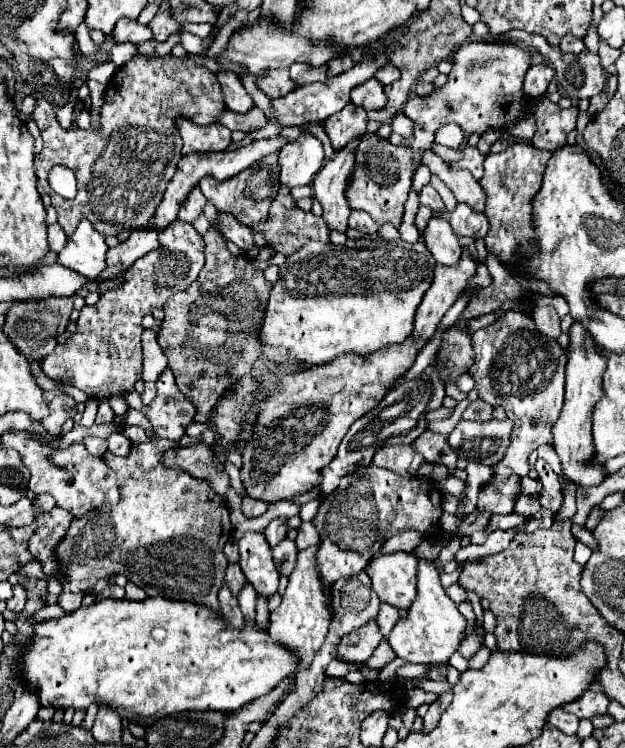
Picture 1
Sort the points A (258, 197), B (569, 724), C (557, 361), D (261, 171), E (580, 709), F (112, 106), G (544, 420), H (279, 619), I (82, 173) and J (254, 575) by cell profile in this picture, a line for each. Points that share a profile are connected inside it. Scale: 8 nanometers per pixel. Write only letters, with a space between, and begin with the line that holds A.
A D
B
C G
E
F I
H
J

